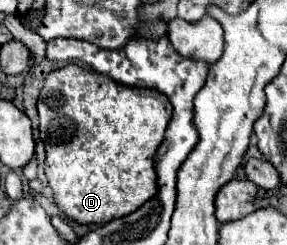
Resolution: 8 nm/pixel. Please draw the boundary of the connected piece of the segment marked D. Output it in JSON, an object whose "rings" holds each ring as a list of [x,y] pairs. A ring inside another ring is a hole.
{"rings":[[[68,64],[48,74],[38,114],[40,138],[46,144],[44,172],[66,218],[104,224],[132,214],[156,196],[154,154],[172,120],[172,104],[162,92],[130,88],[92,68]]]}

